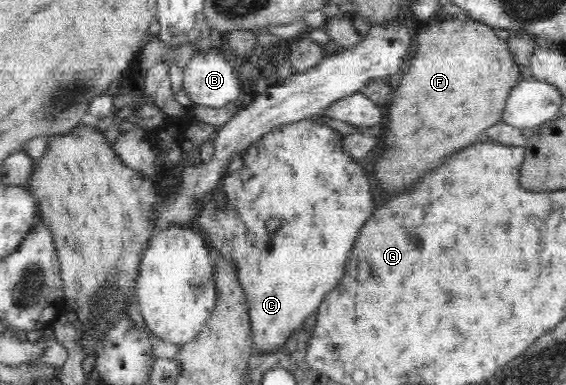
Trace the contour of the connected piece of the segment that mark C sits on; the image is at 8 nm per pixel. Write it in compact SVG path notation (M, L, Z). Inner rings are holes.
M310 119L293 121L273 128L270 133L262 135L255 143L252 143L245 151L240 153L239 156L244 159L243 167L239 170L228 172L221 183L220 193L223 194L223 201L218 203L215 198L212 198L203 206L201 213L199 213L193 223L194 228L199 229L201 236L203 236L207 251L210 254L216 252L222 253L222 255L232 255L238 265L239 281L244 289L248 305L253 357L271 357L275 353L281 353L283 347L290 341L290 337L297 329L303 327L303 321L309 315L317 312L326 293L331 291L337 285L337 282L341 280L343 267L353 246L353 241L357 236L357 231L359 231L367 217L371 215L371 211L373 211L373 195L371 195L371 189L369 189L369 178L367 178L363 168L341 152L339 136L332 129L326 128L324 125L313 122ZM269 219L279 219L279 229L275 233L267 231Z

